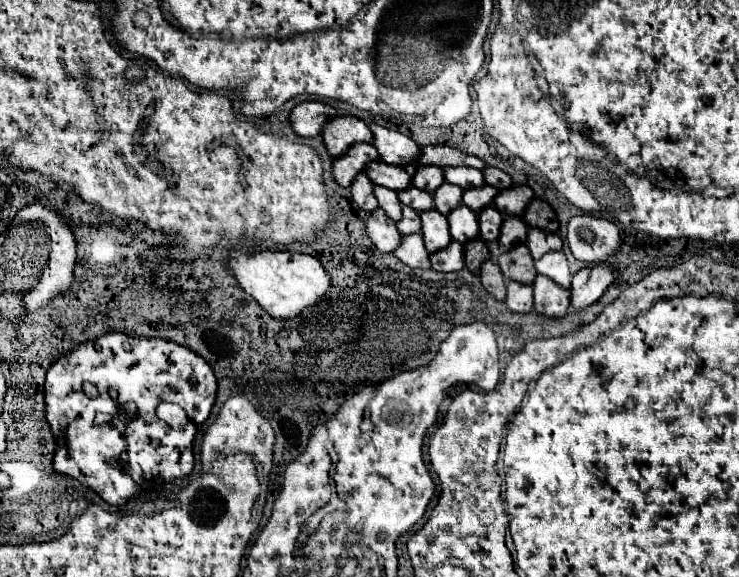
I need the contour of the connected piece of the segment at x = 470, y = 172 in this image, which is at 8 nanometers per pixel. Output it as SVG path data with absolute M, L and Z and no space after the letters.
M450 167L450 169L444 169L444 179L448 183L452 183L452 185L462 187L462 189L482 187L486 183L482 171L472 169L472 167Z

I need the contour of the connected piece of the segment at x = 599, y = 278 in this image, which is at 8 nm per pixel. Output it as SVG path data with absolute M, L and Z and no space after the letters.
M598 265L598 267L586 267L578 271L572 279L572 289L570 289L570 309L580 311L596 303L606 287L614 281L614 273L608 265Z

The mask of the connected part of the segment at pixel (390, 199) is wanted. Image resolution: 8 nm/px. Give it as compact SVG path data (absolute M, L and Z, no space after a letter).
M376 185L376 187L374 187L374 195L376 195L380 207L386 211L386 215L388 215L390 219L394 219L394 221L402 219L402 203L400 203L396 191L392 191L392 189L388 189L388 187Z

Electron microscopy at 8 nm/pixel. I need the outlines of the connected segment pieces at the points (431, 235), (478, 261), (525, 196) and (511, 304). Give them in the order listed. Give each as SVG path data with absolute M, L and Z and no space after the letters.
M432 209L432 211L422 211L420 217L422 217L422 237L424 237L428 253L446 249L452 241L446 215Z
M476 237L464 245L464 263L474 275L480 275L480 267L488 259L490 259L490 251L480 237Z
M516 185L508 191L500 191L494 199L494 205L496 209L502 213L502 215L518 215L522 217L526 205L534 199L534 191L530 187L524 187L524 185Z
M508 281L506 305L514 313L530 313L532 311L532 285Z

